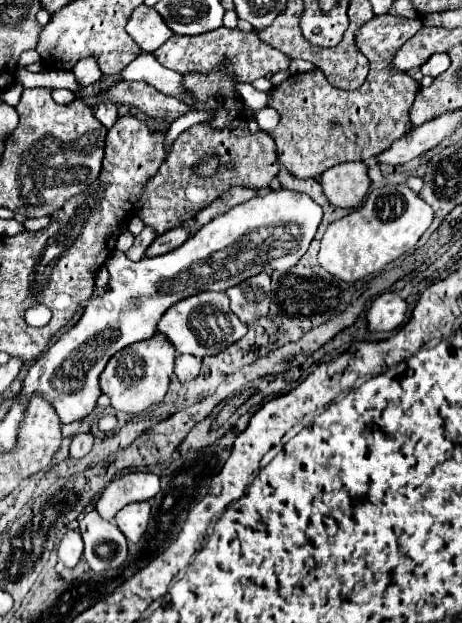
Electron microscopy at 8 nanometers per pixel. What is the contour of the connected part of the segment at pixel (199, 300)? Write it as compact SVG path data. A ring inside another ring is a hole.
M204 291L204 293L196 293L184 301L178 301L176 305L172 305L164 313L164 317L158 321L158 331L176 347L178 353L206 357L206 355L216 355L216 353L224 351L228 345L242 339L248 329L230 311L226 293Z

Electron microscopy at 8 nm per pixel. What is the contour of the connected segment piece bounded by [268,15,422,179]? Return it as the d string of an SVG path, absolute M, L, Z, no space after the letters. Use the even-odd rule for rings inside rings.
M378 15L372 17L356 31L356 45L370 61L370 73L360 89L356 91L342 91L334 89L320 69L290 75L284 83L272 87L268 91L268 107L280 113L280 123L274 131L270 131L272 139L276 141L278 161L298 179L318 179L326 169L346 163L346 161L366 161L376 157L378 153L386 151L396 139L400 139L408 131L408 111L414 103L414 97L420 89L420 83L414 81L404 71L390 69L394 53L422 27L420 19L406 19L394 15Z

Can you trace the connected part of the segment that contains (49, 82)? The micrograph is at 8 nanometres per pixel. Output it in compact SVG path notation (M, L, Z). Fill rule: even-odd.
M18 67L16 79L24 85L24 87L66 87L72 93L78 93L80 85L74 79L72 71L46 71L46 73L30 73L24 67Z

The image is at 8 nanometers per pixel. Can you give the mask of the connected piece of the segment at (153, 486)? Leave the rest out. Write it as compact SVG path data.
M126 473L118 479L114 479L100 499L96 501L96 511L104 519L114 519L116 513L134 501L148 501L160 491L160 479L154 473Z

